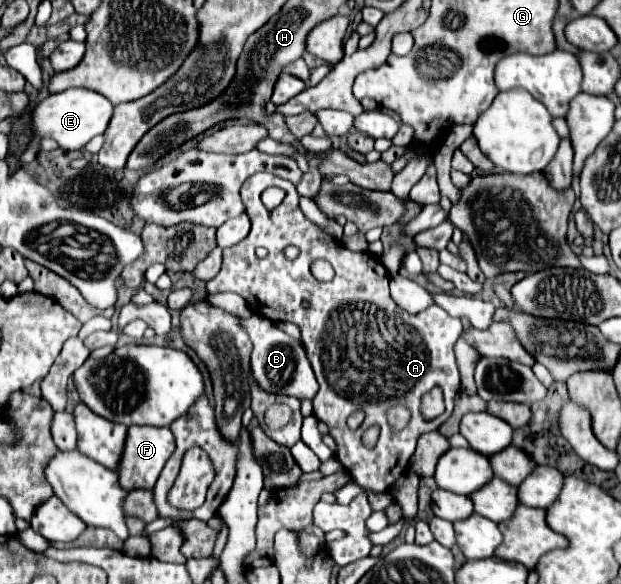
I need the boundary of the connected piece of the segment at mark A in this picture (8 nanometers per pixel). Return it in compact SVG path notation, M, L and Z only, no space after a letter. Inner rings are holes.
M255 173L241 185L241 201L245 205L245 213L251 219L251 231L243 243L237 243L231 249L223 249L221 271L211 281L207 281L207 291L209 293L233 291L247 301L247 305L253 313L259 313L271 321L277 321L277 319L291 321L301 329L303 347L307 351L307 357L311 361L311 367L313 367L317 383L319 383L319 391L313 397L313 415L329 427L329 435L337 443L337 459L351 473L355 483L361 487L367 487L375 493L385 493L407 469L407 463L415 451L415 443L417 443L419 435L439 429L439 425L453 411L453 399L459 393L459 383L461 383L453 347L463 331L461 321L449 317L447 311L441 309L439 305L433 305L417 315L411 315L411 313L399 309L389 295L389 287L387 287L389 274L387 269L379 263L379 259L375 259L369 253L355 253L355 251L345 249L341 245L341 241L333 239L329 233L325 233L321 227L317 227L313 221L309 221L299 207L299 195L291 181L279 179L271 173ZM267 187L279 187L285 191L285 199L275 209L267 209L261 201L261 193ZM289 245L295 245L299 249L299 255L293 261L285 257L285 247L289 247ZM257 247L265 247L269 251L267 257L259 259L255 255ZM315 259L327 259L333 265L335 277L331 281L321 283L311 275L309 265ZM303 301L307 301L309 307L305 307ZM433 387L443 389L445 411L439 417L427 421L421 415L421 397L423 397L423 393L429 393ZM397 403L407 405L413 413L413 419L409 421L409 425L403 431L391 433L389 423L385 419L385 411ZM357 409L365 411L367 419L357 431L351 431L347 427L347 415L351 415ZM371 425L379 425L381 431L379 431L379 439L377 439L375 447L369 449L363 445L363 433Z

